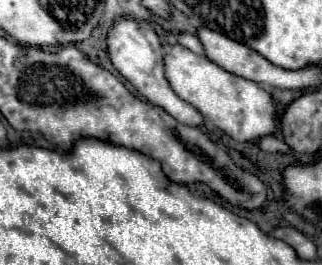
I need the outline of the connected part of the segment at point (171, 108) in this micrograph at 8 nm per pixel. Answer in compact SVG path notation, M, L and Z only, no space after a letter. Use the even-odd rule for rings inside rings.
M119 18L113 28L109 30L107 36L107 46L109 46L109 58L113 62L113 66L135 86L135 90L145 96L151 104L161 106L165 112L169 112L177 122L181 124L189 124L189 126L203 126L203 116L201 112L197 112L197 108L193 108L191 104L187 104L185 100L181 100L173 88L169 86L169 80L165 76L165 52L163 52L163 44L157 32L153 32L153 28L149 26L141 26L141 22L137 20L123 20Z

